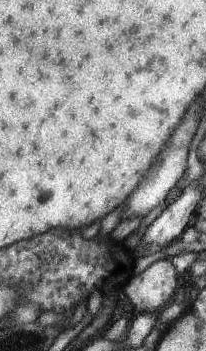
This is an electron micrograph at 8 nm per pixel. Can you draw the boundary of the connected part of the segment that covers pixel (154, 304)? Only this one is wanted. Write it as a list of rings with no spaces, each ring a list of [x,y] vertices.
[[[167,258],[137,273],[121,292],[128,296],[135,314],[160,313],[170,304],[175,288],[177,272],[170,258]]]

